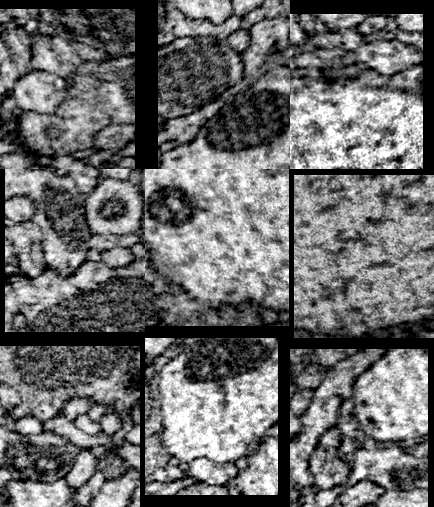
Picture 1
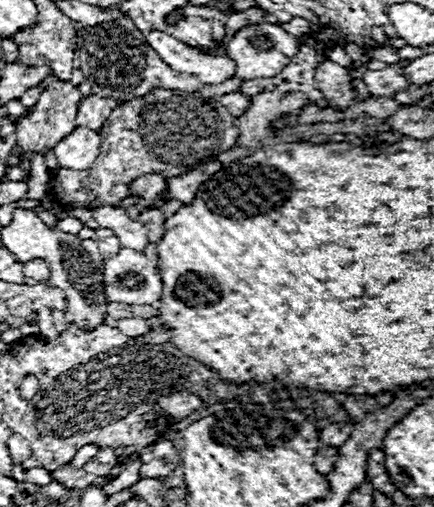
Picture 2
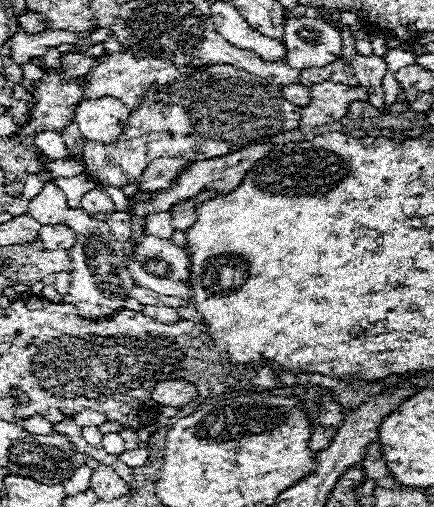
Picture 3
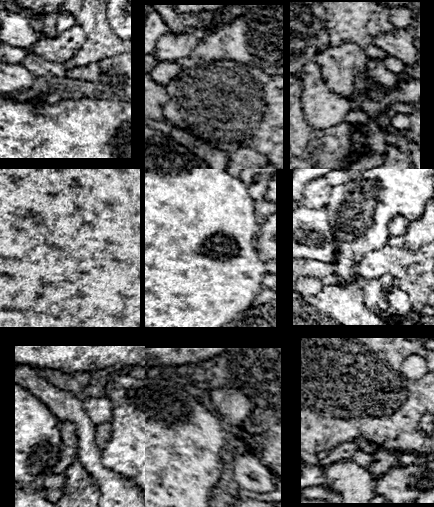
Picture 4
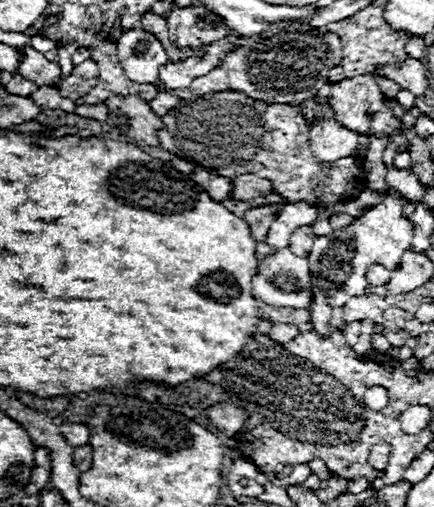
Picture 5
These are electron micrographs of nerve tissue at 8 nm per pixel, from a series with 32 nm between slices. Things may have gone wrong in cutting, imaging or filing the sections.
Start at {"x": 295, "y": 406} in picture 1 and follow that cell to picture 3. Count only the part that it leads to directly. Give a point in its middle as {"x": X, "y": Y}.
{"x": 322, "y": 434}

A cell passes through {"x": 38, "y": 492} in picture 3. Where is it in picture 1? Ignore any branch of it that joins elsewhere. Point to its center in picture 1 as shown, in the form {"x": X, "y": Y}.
{"x": 34, "y": 502}

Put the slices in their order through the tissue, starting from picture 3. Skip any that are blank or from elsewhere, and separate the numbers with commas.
3, 1, 2, 5, 4

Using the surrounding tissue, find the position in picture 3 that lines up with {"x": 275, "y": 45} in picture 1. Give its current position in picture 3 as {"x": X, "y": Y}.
{"x": 334, "y": 111}

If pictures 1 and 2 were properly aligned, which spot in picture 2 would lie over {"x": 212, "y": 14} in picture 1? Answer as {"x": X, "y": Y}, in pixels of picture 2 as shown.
{"x": 201, "y": 70}

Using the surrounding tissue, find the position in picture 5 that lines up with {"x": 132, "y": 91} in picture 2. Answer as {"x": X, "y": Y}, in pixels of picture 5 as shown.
{"x": 265, "y": 94}

